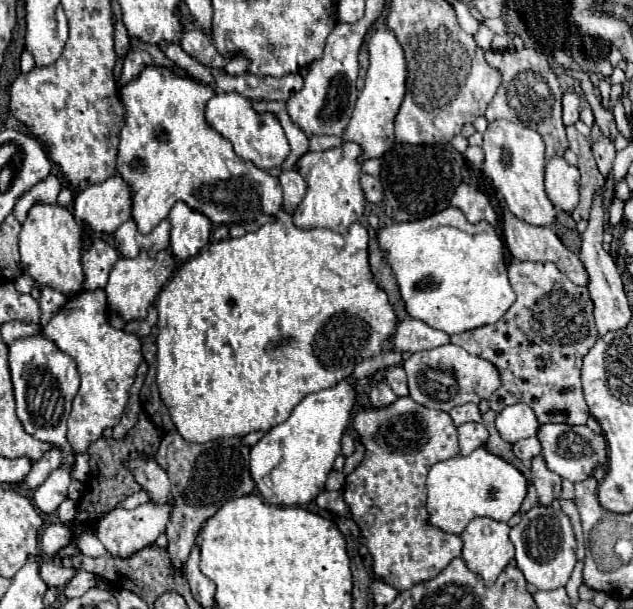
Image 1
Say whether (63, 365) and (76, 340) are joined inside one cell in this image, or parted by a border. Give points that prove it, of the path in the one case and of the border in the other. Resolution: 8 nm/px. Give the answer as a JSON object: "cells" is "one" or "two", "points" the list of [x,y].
{"cells":"two","points":[[42,332],[45,337],[52,339],[61,351],[73,357],[80,373],[80,387],[76,397],[73,399],[69,417]]}

